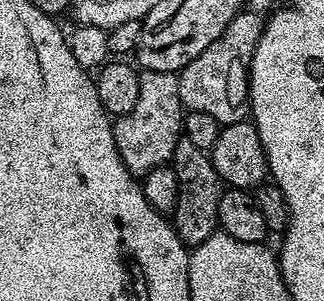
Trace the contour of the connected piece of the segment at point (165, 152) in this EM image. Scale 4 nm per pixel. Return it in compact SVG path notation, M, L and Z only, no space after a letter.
M144 69L140 72L139 82L141 95L137 95L133 111L116 117L113 121L119 158L123 160L127 170L136 175L148 173L170 162L181 139L185 112L176 74Z

